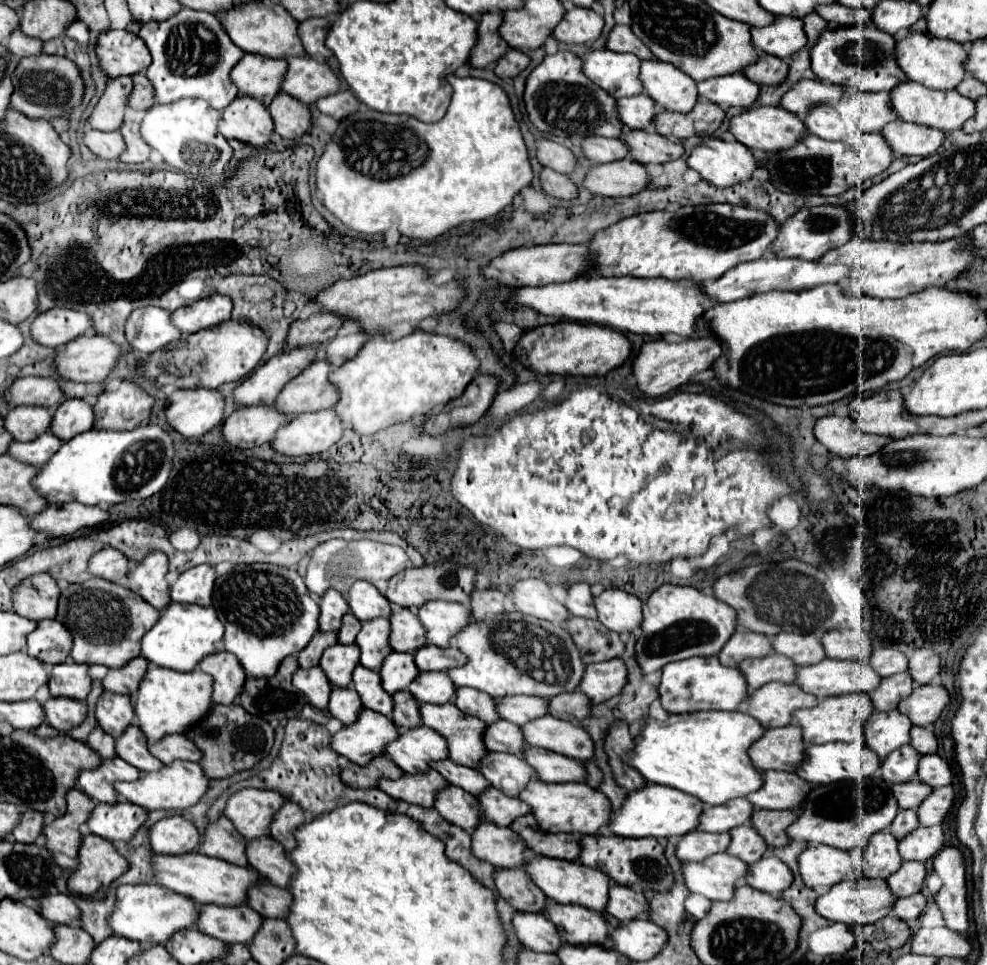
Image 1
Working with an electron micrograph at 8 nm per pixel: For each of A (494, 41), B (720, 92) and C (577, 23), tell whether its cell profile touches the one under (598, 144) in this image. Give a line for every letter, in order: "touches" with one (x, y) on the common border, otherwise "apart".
A: apart
B: apart
C: apart

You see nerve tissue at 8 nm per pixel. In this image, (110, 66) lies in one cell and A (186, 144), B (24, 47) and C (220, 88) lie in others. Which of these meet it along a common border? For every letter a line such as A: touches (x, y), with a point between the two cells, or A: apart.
A: apart
B: apart
C: touches (147, 48)

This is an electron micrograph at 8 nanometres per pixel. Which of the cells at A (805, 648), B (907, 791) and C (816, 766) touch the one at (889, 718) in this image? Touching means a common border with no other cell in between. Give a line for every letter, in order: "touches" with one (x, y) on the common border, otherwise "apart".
A: apart
B: apart
C: touches (874, 752)

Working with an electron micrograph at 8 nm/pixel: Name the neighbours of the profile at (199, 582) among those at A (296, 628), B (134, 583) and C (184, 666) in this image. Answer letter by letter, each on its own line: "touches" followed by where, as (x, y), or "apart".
A: touches (212, 591)
B: touches (169, 594)
C: touches (191, 603)

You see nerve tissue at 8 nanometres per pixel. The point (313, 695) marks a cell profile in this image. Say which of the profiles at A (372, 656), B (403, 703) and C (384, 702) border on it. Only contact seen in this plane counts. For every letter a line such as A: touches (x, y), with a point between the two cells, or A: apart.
A: apart
B: apart
C: apart

